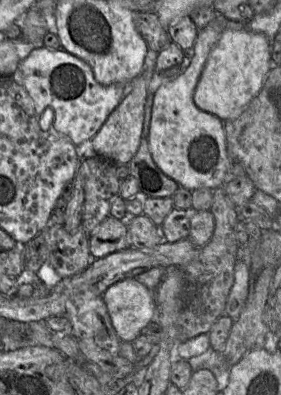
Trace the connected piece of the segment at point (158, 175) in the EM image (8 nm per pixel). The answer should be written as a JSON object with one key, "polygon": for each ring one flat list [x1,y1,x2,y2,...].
{"polygon":[[141,137,138,150,127,166,129,175,137,180,140,191,149,197,172,197,180,187,156,165,145,138]]}

